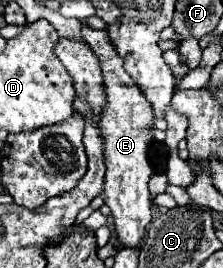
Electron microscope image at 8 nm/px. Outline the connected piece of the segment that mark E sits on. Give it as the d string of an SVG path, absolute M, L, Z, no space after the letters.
M86 19L82 23L82 41L94 51L100 61L104 75L104 91L106 103L102 107L100 121L100 137L104 139L104 163L106 163L106 181L104 181L104 203L112 209L118 241L126 247L138 247L144 241L146 227L152 221L152 201L148 191L148 181L152 177L152 165L148 161L148 147L154 141L150 133L154 125L154 109L150 101L144 97L142 89L134 83L134 79L124 71L124 61L116 53L108 31L90 29Z

